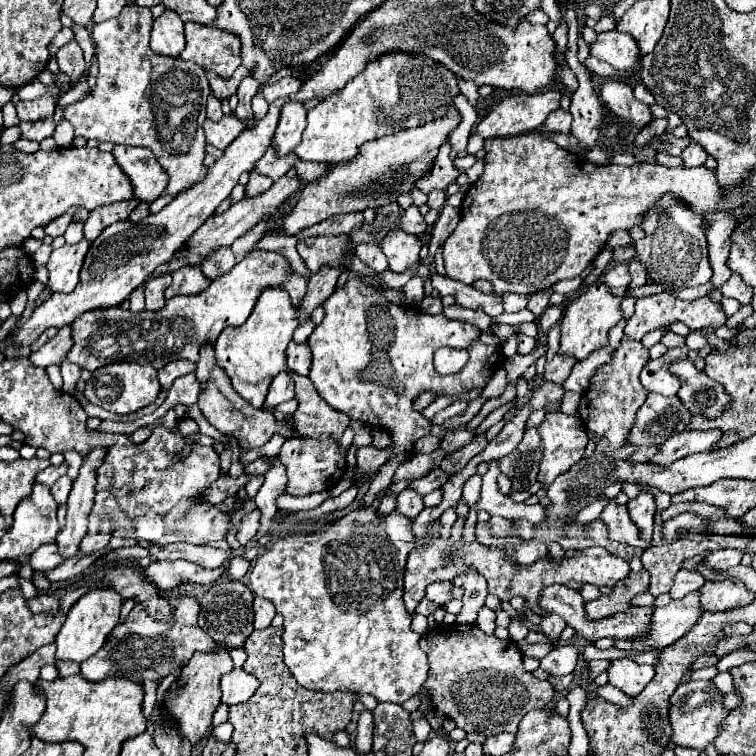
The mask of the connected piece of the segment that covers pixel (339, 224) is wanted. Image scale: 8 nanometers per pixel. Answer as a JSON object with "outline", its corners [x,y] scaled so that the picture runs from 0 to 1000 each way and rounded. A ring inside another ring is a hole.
{"outline":[[[467,280],[467,283],[446,283],[446,286],[438,286],[435,291],[414,299],[414,302],[406,302],[401,304],[398,310],[393,310],[390,315],[398,317],[403,312],[422,312],[422,310],[462,310],[470,299],[475,299],[480,294],[480,280]]]}

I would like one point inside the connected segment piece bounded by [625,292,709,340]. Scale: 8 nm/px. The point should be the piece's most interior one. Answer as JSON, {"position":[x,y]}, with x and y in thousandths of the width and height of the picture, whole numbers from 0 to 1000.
{"position":[866,411]}

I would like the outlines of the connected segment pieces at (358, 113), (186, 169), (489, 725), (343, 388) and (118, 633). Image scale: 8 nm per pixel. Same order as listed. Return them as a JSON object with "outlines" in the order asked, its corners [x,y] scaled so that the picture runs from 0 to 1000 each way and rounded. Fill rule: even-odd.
{"outlines":[[[[530,69],[507,71],[488,82],[480,98],[462,106],[451,122],[409,146],[406,167],[390,204],[398,212],[411,214],[456,214],[459,209],[467,209],[475,193],[485,185],[540,171],[553,159],[557,164],[589,153],[604,124],[604,101],[581,82]]],[[[165,8],[155,24],[144,29],[123,32],[120,48],[126,56],[126,77],[131,82],[128,114],[123,124],[112,132],[104,132],[86,146],[86,159],[91,159],[99,169],[99,180],[110,180],[112,185],[142,185],[149,190],[168,190],[168,193],[189,193],[197,196],[208,214],[224,233],[224,243],[216,259],[234,259],[253,246],[258,246],[266,235],[271,235],[271,135],[276,130],[276,108],[271,103],[271,93],[258,82],[245,82],[239,77],[218,77],[205,71],[197,63],[197,42],[202,34],[202,19],[192,8]]],[[[628,825],[578,828],[557,841],[557,860],[567,870],[567,897],[562,910],[570,915],[575,939],[597,950],[615,968],[663,971],[684,968],[689,950],[710,937],[726,934],[734,910],[692,886],[689,862],[676,847],[639,839]]],[[[462,368],[454,381],[446,381],[427,399],[427,407],[427,426],[417,431],[414,442],[406,450],[414,468],[414,484],[409,492],[411,505],[435,537],[483,561],[504,563],[517,577],[517,587],[509,595],[501,595],[493,589],[472,595],[467,635],[496,630],[504,616],[517,608],[520,601],[546,601],[549,585],[570,574],[573,550],[607,526],[631,526],[636,521],[634,513],[644,508],[652,487],[665,479],[663,455],[636,455],[631,450],[634,437],[628,431],[594,423],[586,415],[570,418],[536,405],[522,405],[507,397],[504,389],[493,384],[493,378],[485,378],[472,368]],[[583,458],[623,460],[620,476],[610,492],[594,497],[575,492],[573,468]],[[562,516],[573,519],[578,526],[565,540],[560,540],[557,548],[546,540],[546,532]]],[[[242,786],[224,791],[224,802],[229,804],[229,817],[224,823],[210,823],[197,815],[189,799],[181,799],[171,810],[165,823],[149,831],[149,839],[144,839],[144,844],[139,847],[139,854],[134,854],[134,860],[123,870],[107,876],[107,892],[120,902],[160,894],[181,905],[200,899],[210,907],[210,899],[245,881],[255,862],[282,862],[287,857],[276,839],[271,839],[261,825],[263,796],[255,788]]]]}

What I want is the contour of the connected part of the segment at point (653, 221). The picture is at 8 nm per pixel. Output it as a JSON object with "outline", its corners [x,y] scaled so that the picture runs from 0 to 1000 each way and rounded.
{"outline":[[[893,257],[877,259],[866,272],[861,272],[856,283],[851,283],[845,299],[851,302],[853,315],[840,320],[840,331],[861,373],[874,376],[880,384],[888,386],[903,386],[909,381],[919,381],[940,370],[930,286],[917,283],[917,278],[898,267]]]}

